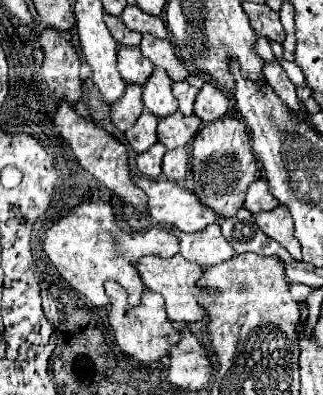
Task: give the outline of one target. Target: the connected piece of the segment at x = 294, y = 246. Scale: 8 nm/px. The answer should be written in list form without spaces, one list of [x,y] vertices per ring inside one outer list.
[[[277,206],[273,212],[261,212],[255,216],[255,222],[269,238],[277,240],[291,254],[293,260],[301,262],[301,246],[293,236],[293,220],[287,208]]]

